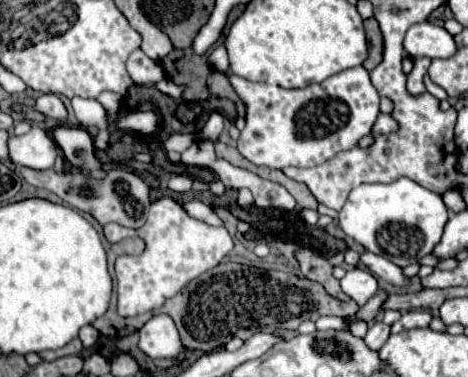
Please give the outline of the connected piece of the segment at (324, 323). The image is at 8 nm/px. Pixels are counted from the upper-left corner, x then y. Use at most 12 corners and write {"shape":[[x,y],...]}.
{"shape":[[319,317],[317,329],[347,329],[341,317]]}

